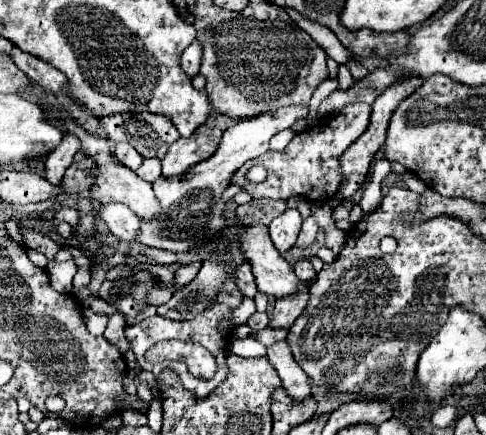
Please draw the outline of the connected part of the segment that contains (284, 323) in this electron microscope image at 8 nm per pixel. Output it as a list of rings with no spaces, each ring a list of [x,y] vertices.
[[[303,282],[303,288],[299,288],[299,296],[291,296],[291,300],[277,300],[273,308],[273,316],[269,320],[267,328],[291,328],[297,316],[307,306],[307,284]]]

